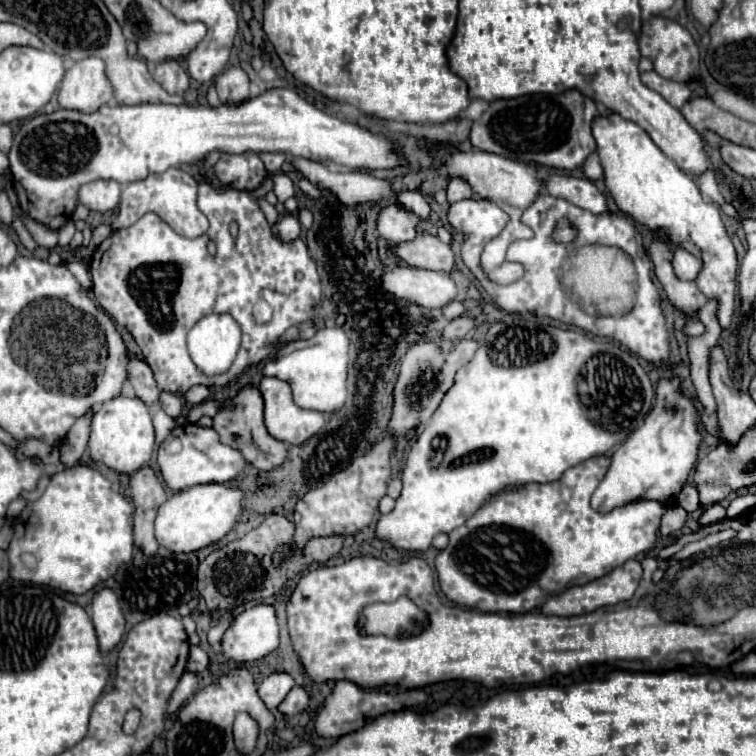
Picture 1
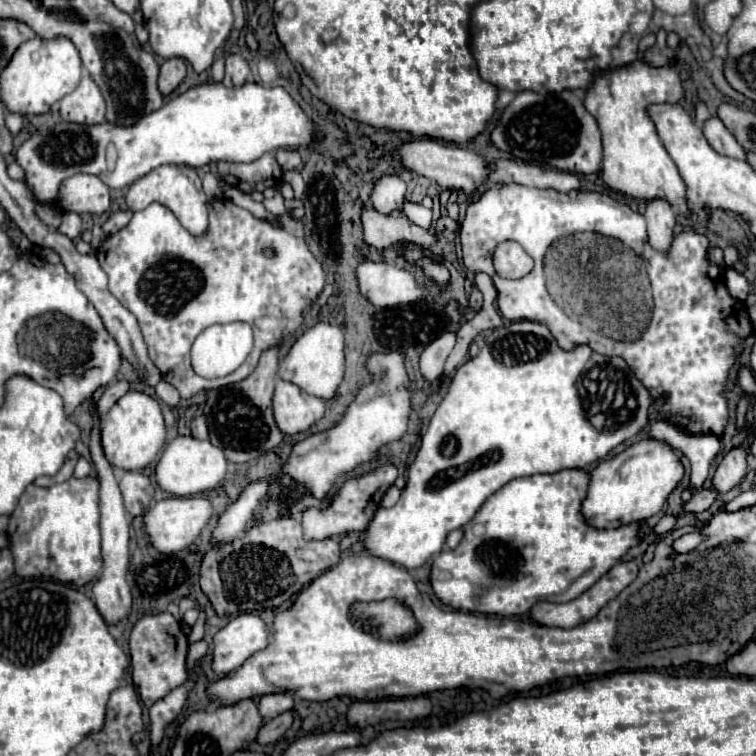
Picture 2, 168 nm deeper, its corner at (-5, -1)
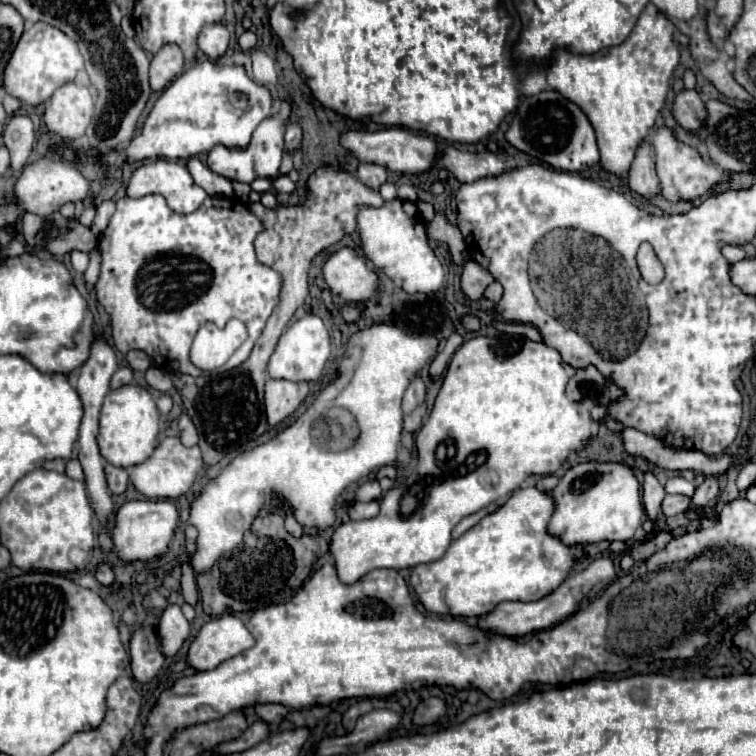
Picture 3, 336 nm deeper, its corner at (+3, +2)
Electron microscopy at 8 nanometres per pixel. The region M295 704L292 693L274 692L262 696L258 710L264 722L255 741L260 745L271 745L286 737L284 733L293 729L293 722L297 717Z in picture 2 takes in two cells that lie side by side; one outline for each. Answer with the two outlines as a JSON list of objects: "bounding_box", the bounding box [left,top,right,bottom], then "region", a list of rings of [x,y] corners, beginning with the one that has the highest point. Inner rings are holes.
[{"bounding_box":[258,692,295,721],"region":[[[274,692],[264,695],[258,703],[258,710],[264,721],[274,719],[280,713],[295,710],[295,697],[292,693]]]},{"bounding_box":[255,710,296,745],"region":[[[291,710],[280,713],[280,715],[277,715],[274,719],[264,721],[263,725],[260,726],[255,741],[260,745],[276,744],[279,740],[286,737],[284,733],[286,733],[288,729],[293,729],[293,722],[296,717],[295,711]]]}]

